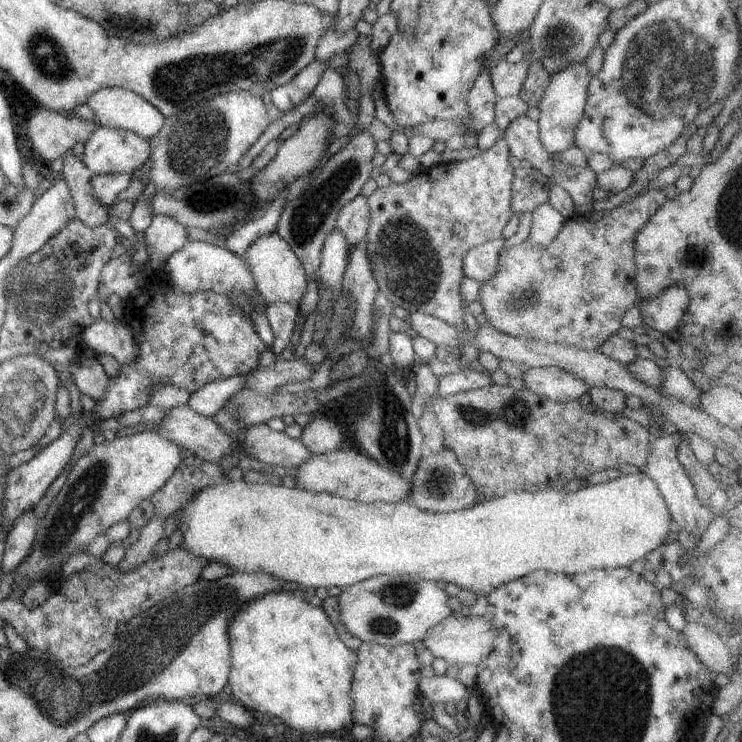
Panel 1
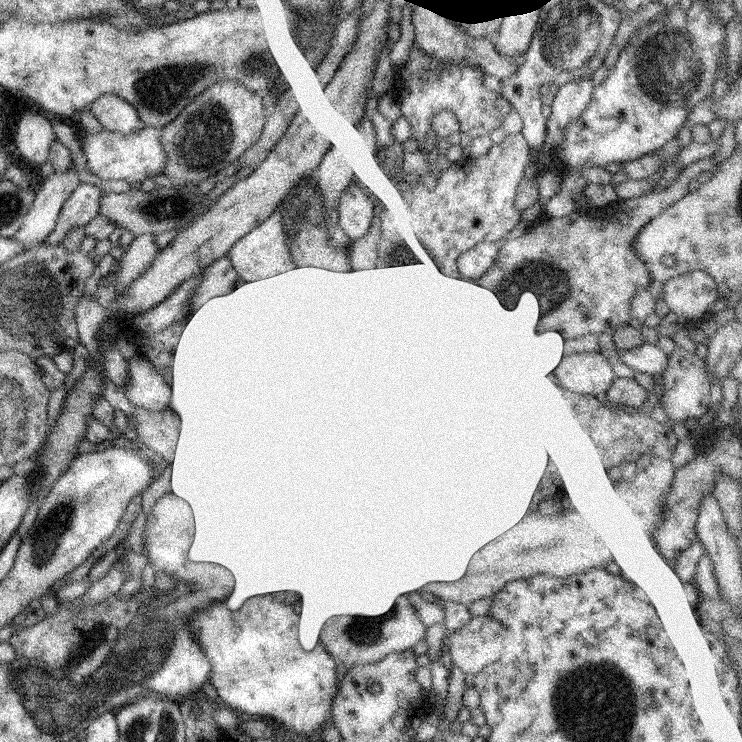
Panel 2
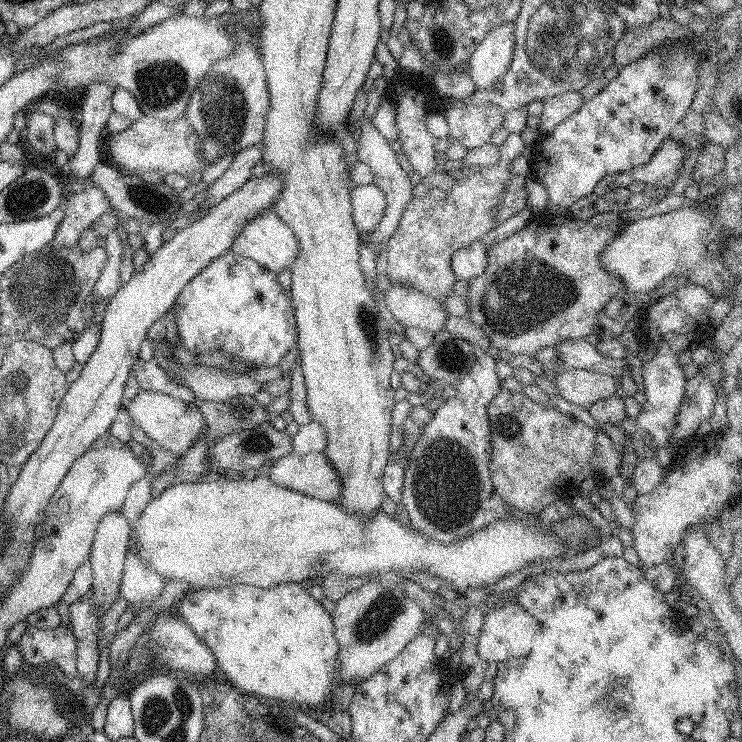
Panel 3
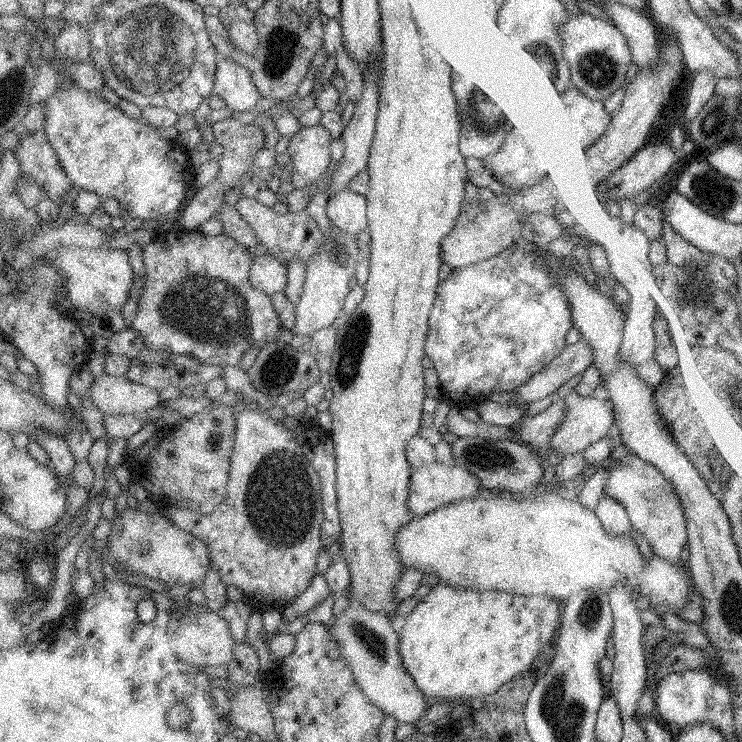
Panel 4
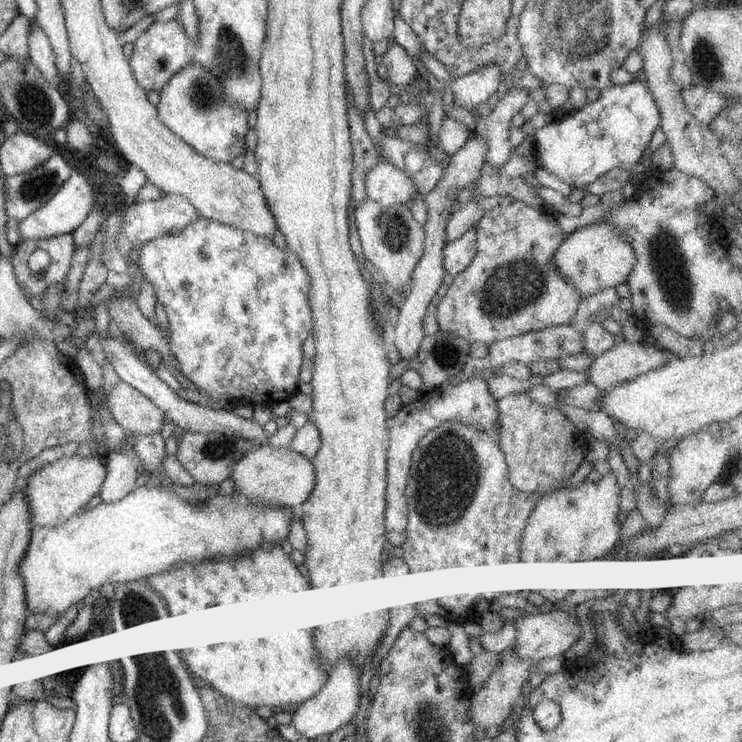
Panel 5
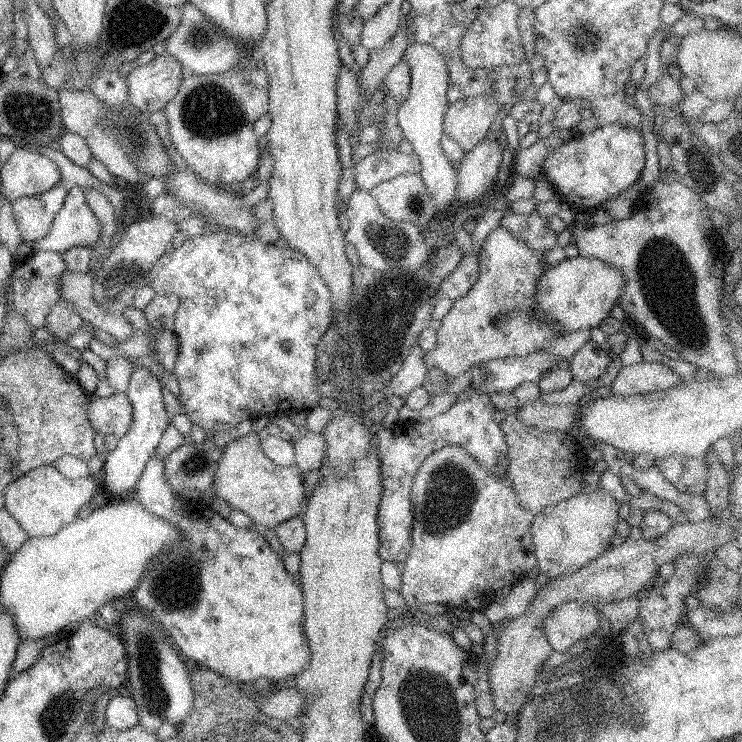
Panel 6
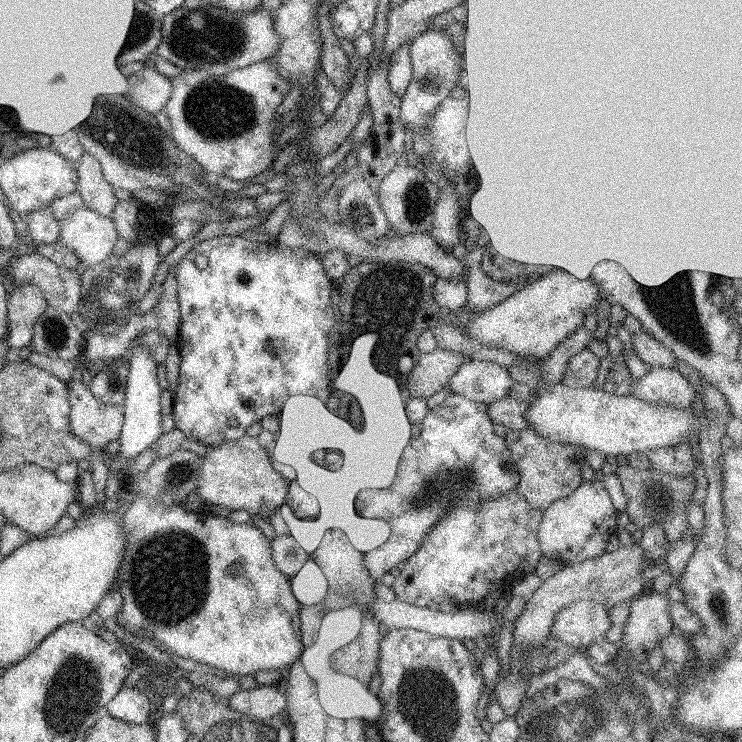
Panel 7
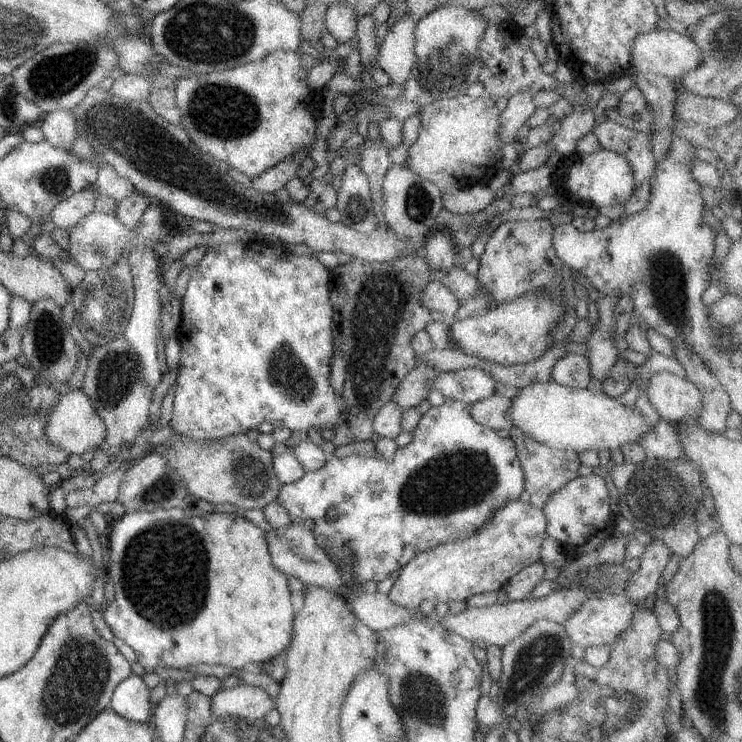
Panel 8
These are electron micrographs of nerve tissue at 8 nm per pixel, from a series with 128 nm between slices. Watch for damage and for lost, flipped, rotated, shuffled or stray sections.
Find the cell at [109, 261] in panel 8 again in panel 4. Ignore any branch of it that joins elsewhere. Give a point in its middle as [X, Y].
[711, 235]

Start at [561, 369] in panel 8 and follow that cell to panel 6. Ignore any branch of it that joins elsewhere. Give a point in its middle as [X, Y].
[586, 366]

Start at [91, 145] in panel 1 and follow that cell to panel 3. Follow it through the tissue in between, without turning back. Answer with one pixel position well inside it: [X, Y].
[165, 147]

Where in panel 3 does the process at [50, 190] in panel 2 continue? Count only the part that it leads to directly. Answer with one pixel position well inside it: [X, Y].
[96, 108]

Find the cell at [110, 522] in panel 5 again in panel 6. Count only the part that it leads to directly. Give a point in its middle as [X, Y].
[52, 581]

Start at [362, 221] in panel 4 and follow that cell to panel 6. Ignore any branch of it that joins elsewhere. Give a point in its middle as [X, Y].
[403, 199]

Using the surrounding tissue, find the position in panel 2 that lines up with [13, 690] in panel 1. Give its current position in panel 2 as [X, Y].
[1, 697]

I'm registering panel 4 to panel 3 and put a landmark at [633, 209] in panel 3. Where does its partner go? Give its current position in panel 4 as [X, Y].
[88, 223]

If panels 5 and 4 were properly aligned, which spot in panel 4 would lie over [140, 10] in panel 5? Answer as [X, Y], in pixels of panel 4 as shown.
[617, 17]

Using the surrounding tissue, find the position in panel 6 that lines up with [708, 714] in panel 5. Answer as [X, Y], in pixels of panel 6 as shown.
[706, 702]

